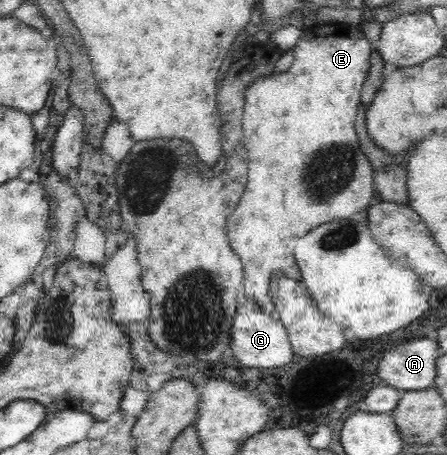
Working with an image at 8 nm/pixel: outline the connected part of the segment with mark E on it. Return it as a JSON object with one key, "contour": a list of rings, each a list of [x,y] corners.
{"contour":[[[356,23],[326,24],[325,38],[312,38],[318,32],[304,32],[293,48],[294,64],[280,76],[256,77],[245,90],[243,133],[248,148],[248,186],[232,216],[228,216],[228,236],[234,252],[244,265],[244,291],[263,313],[276,316],[269,295],[271,276],[276,271],[302,280],[292,246],[294,238],[308,234],[320,224],[352,218],[370,206],[374,196],[373,169],[362,152],[354,120],[361,102],[361,90],[370,70],[372,42]]]}

